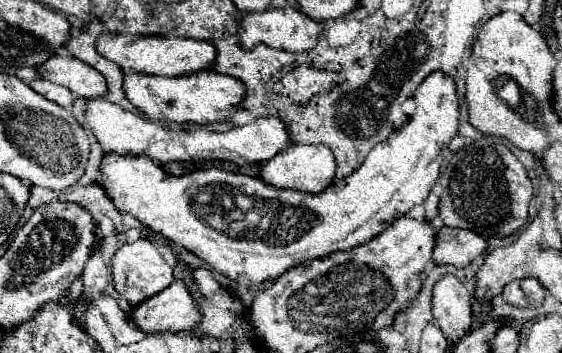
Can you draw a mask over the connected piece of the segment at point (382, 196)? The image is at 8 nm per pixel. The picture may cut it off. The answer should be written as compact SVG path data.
M443 72L427 76L415 90L415 102L417 110L405 128L393 132L387 140L377 144L353 174L331 184L319 194L307 194L291 188L273 188L273 184L265 184L261 178L227 172L223 168L205 168L185 176L171 176L155 166L149 156L121 156L113 152L105 154L101 162L105 192L121 212L131 214L151 232L157 232L169 242L193 252L215 272L231 280L247 280L259 284L267 278L281 276L293 264L315 260L335 250L347 250L367 242L381 234L393 220L405 216L413 206L425 202L431 186L439 176L447 142L457 134L459 126L453 78Z

